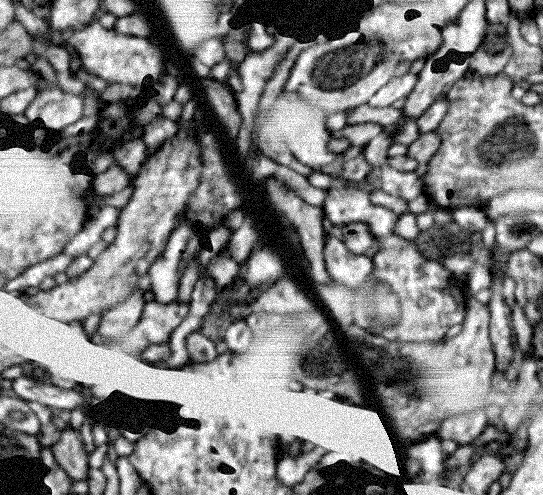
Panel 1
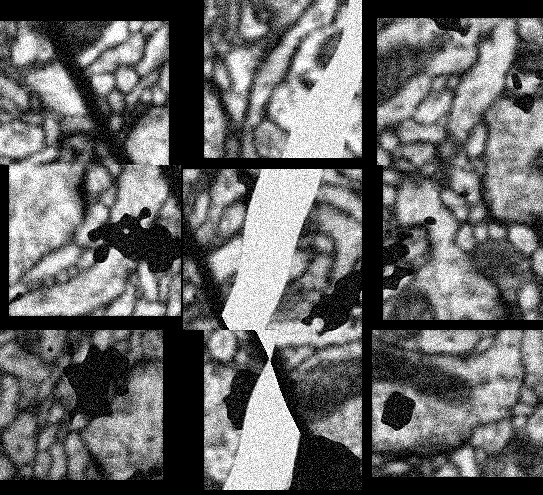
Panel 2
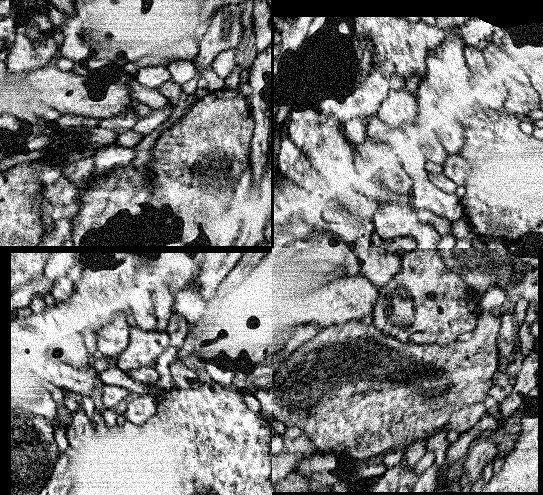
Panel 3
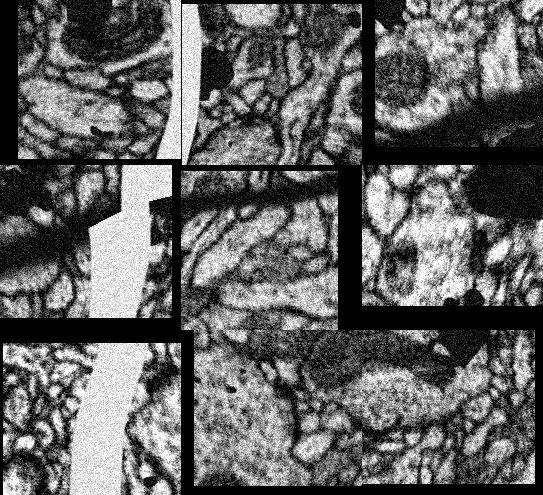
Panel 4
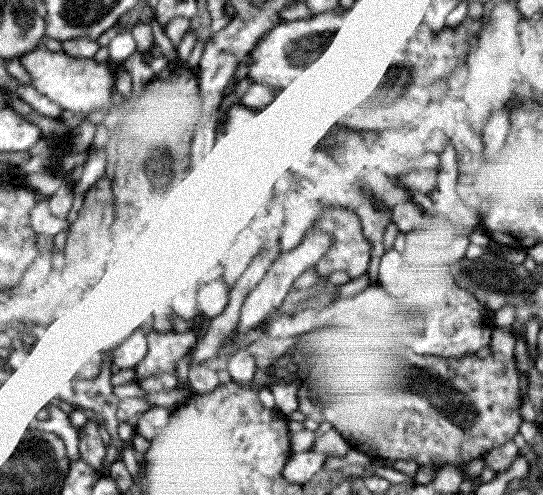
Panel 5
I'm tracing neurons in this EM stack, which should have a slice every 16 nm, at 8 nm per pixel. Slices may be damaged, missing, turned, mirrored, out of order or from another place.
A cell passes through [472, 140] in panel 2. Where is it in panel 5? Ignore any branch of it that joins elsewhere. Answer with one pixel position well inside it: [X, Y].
[495, 135]

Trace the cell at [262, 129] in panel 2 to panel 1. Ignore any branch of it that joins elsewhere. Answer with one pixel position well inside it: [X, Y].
[275, 146]

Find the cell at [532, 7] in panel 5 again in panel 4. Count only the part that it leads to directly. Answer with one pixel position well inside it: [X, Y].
[536, 2]

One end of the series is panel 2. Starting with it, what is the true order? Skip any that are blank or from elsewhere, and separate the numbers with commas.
2, 1, 3, 4, 5

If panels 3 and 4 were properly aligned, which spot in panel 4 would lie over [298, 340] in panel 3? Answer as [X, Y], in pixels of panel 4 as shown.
[287, 328]

